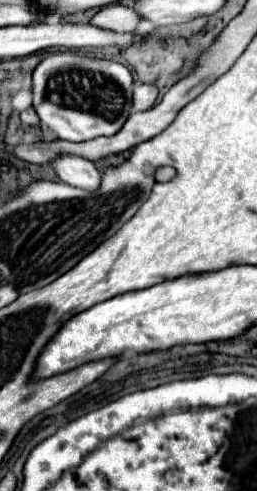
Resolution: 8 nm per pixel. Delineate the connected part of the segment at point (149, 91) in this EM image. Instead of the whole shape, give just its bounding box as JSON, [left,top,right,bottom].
[134,84,158,112]

